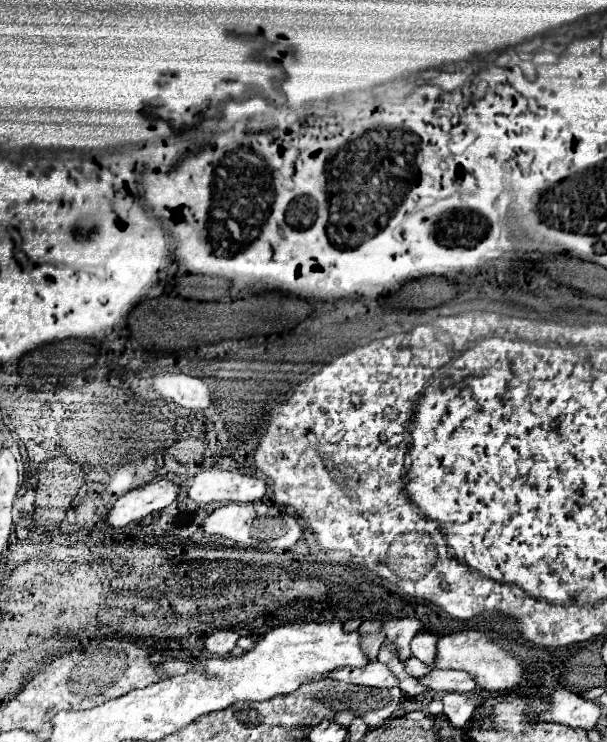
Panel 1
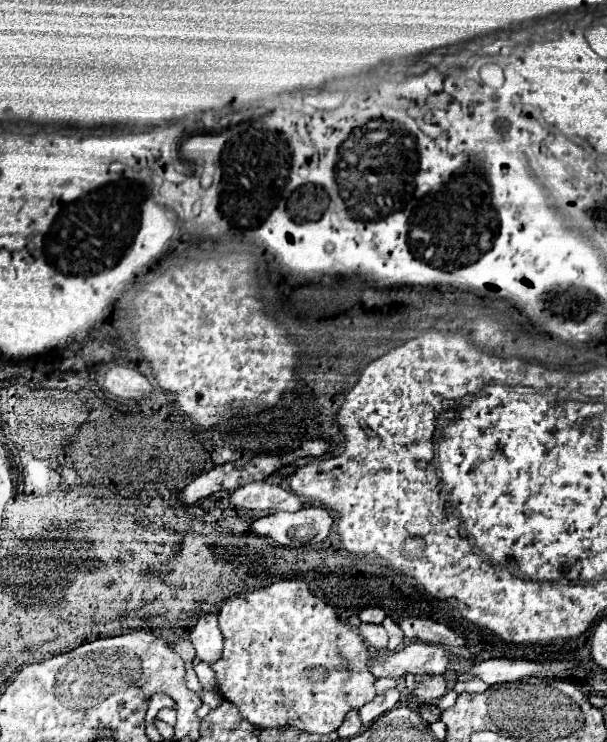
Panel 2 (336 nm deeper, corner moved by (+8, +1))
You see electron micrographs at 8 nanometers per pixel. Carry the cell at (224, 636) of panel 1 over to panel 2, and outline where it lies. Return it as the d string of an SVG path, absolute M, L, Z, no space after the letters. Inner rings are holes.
M204 615L198 619L190 641L196 649L196 655L202 661L214 663L222 655L222 633L218 629L218 617L216 615Z

